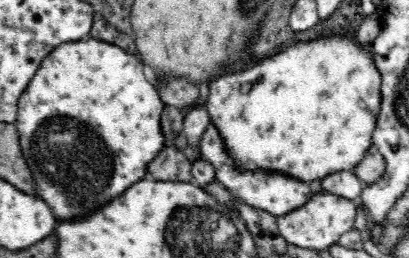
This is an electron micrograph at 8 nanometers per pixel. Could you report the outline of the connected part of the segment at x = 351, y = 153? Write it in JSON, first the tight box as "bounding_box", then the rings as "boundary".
{"bounding_box":[205,34,382,183],"boundary":[[[347,34],[346,37],[316,39],[306,36],[295,40],[294,44],[290,45],[286,50],[271,54],[272,58],[268,58],[266,62],[263,60],[260,64],[254,64],[254,66],[250,66],[246,70],[236,70],[234,74],[232,74],[231,70],[226,70],[226,74],[213,79],[214,82],[210,84],[205,106],[210,115],[210,120],[218,129],[226,152],[233,160],[235,167],[242,172],[244,170],[249,170],[250,172],[276,172],[306,183],[316,182],[316,180],[321,181],[322,178],[326,178],[328,174],[334,174],[334,172],[342,172],[342,170],[352,171],[354,166],[364,158],[364,154],[368,152],[370,146],[373,145],[372,136],[374,128],[376,128],[382,102],[382,98],[380,98],[381,74],[374,64],[371,46],[367,46],[366,49],[369,50],[361,48],[357,38],[350,37],[350,34]]]}

